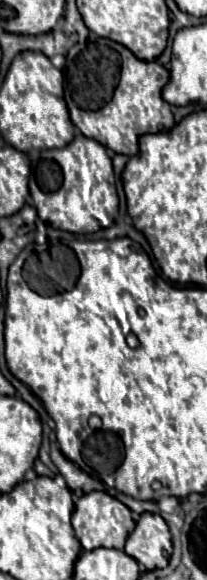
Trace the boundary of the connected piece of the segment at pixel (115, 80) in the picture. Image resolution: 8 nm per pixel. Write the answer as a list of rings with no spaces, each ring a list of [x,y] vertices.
[[[89,34],[85,44],[69,50],[65,74],[65,102],[73,124],[99,144],[117,154],[135,156],[137,140],[147,132],[169,132],[173,122],[171,106],[161,98],[169,72],[157,62],[139,60],[129,48],[107,38]]]

